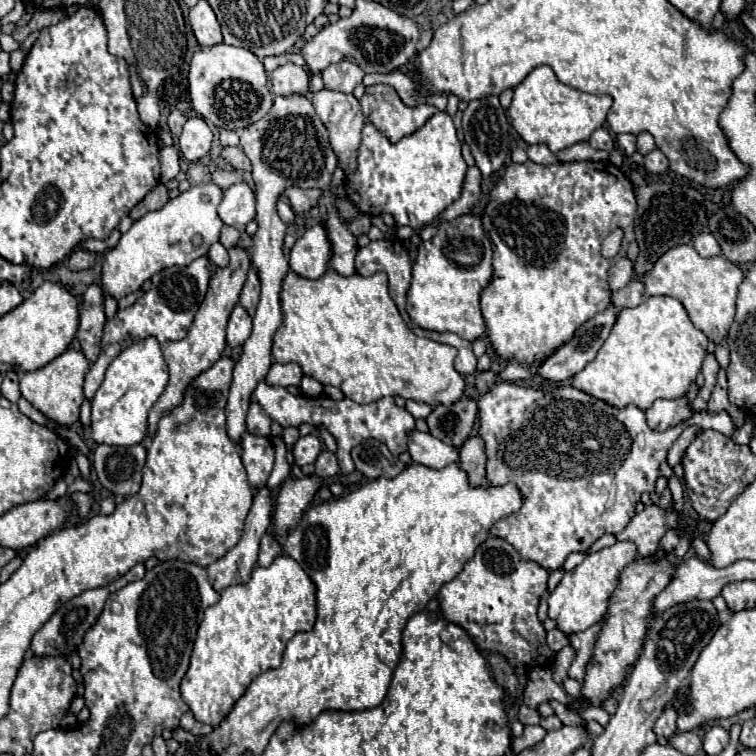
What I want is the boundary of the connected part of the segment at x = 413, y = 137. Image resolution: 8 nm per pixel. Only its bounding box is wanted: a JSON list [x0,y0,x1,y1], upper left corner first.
[346,112,466,228]

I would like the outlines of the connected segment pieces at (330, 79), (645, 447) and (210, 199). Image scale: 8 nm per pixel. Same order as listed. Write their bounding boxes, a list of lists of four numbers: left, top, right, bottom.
[[324,60,364,92],[478,382,738,570],[98,184,224,298]]

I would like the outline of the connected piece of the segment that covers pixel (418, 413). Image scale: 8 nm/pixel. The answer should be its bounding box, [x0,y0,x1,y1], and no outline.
[406,400,432,418]

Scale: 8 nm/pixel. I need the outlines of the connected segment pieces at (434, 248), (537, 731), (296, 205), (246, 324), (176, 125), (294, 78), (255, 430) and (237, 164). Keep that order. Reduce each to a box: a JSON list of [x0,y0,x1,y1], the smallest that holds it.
[[406,216,492,340],[512,724,546,754],[284,186,320,212],[226,304,252,346],[166,110,186,138],[270,64,310,96],[246,402,270,436],[222,148,252,170]]

